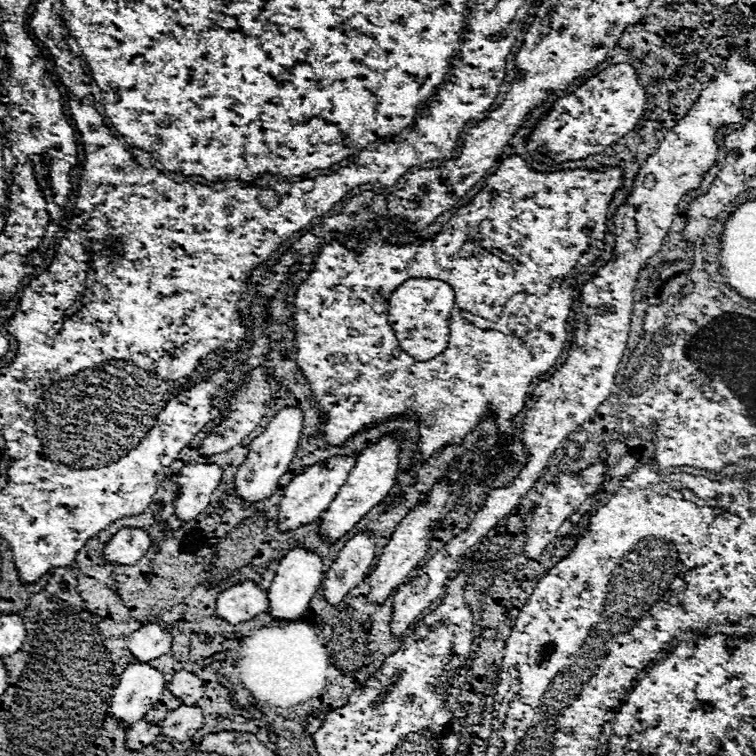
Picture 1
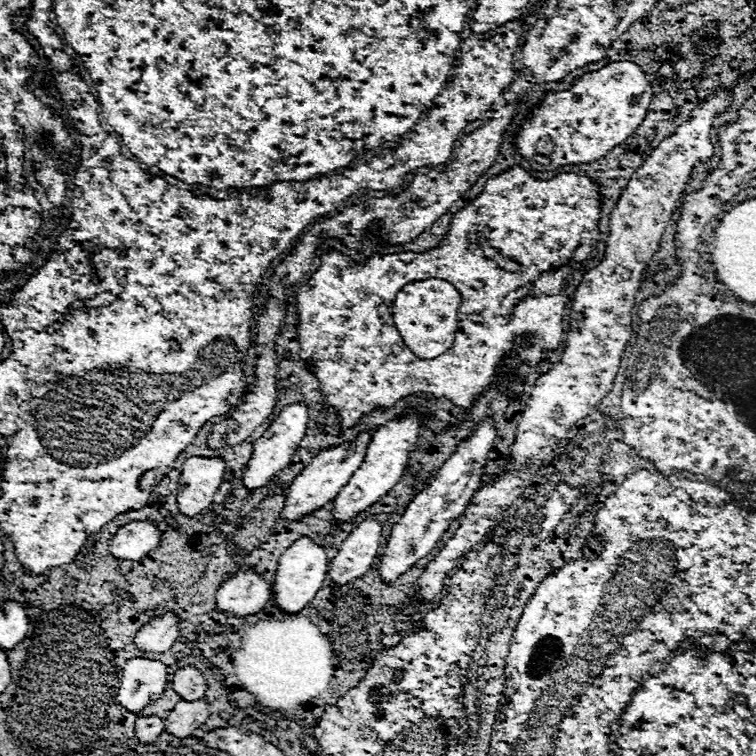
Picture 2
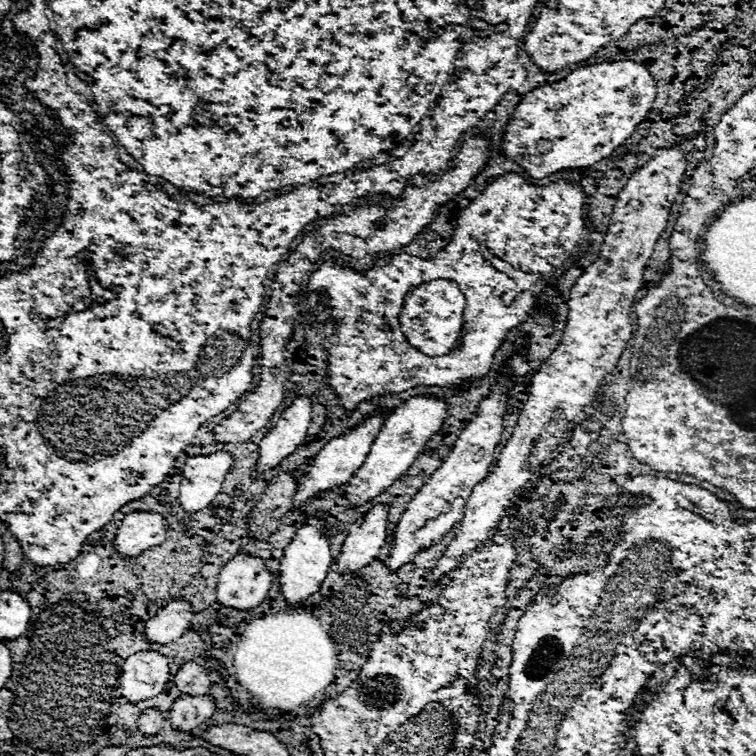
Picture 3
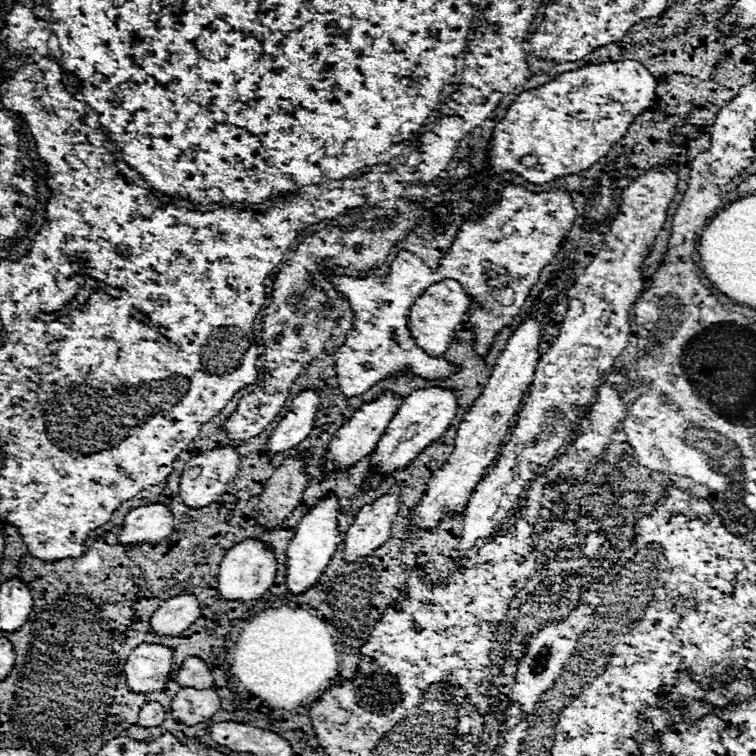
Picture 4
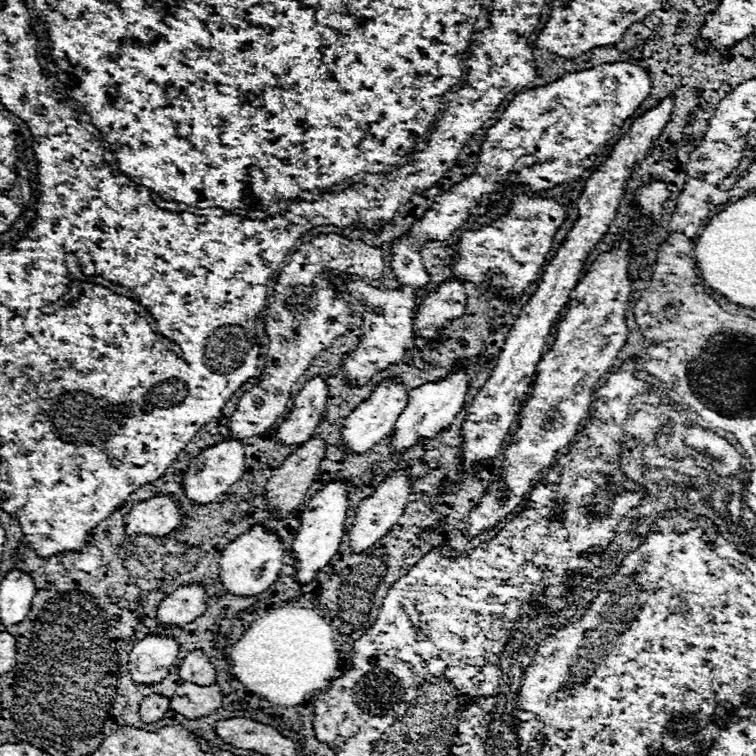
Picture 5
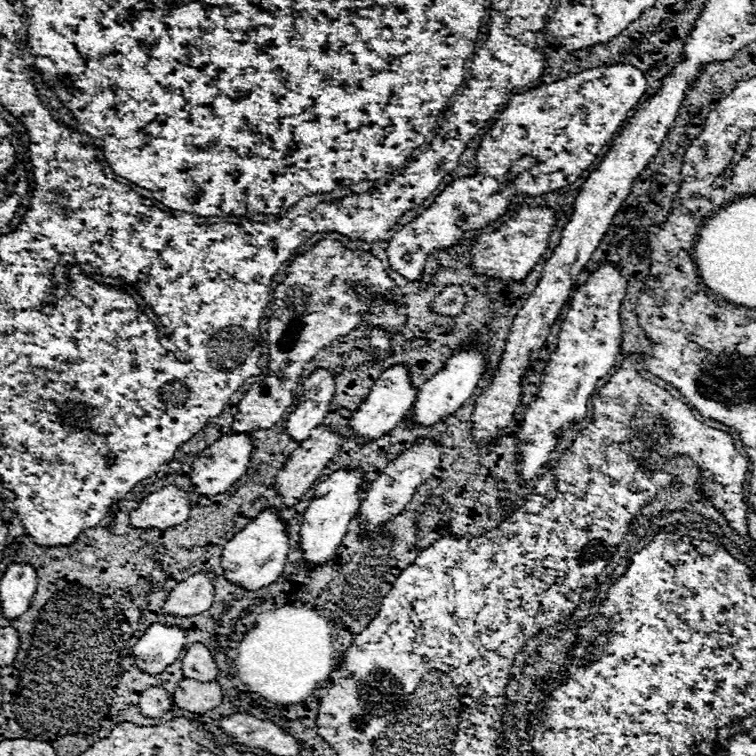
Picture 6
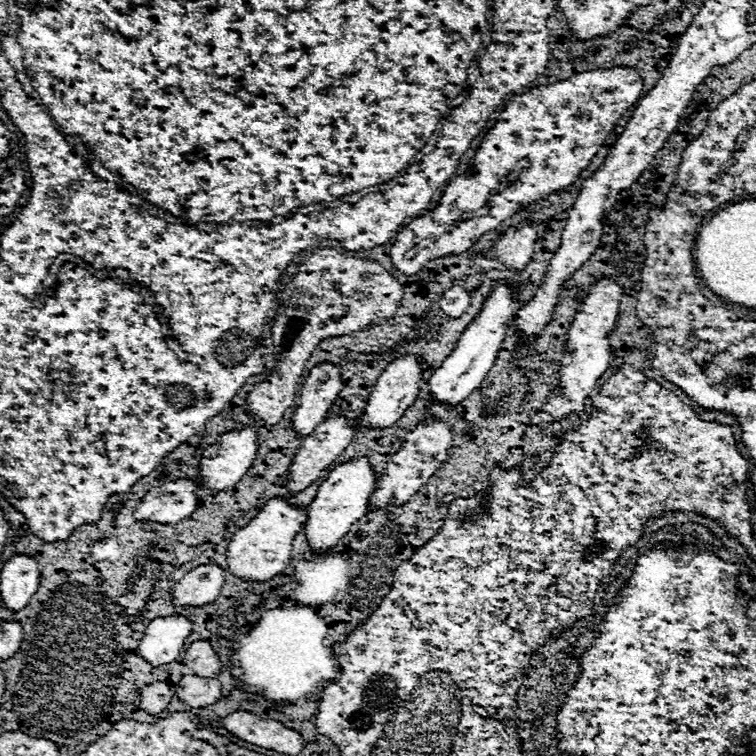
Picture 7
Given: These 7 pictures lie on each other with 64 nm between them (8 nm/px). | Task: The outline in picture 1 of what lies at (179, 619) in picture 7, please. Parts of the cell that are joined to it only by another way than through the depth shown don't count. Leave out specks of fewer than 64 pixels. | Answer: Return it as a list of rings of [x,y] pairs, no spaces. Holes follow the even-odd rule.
[[[130,662],[120,674],[120,682],[112,696],[112,712],[126,724],[134,724],[156,704],[166,688],[164,674],[150,666]]]

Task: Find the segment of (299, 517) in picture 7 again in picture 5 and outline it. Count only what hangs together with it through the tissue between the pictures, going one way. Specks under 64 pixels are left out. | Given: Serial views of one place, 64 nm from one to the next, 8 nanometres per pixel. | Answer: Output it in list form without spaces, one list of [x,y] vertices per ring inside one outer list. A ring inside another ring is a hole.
[[[256,524],[248,532],[240,534],[236,540],[226,544],[224,554],[220,558],[220,570],[222,570],[220,580],[226,586],[226,590],[232,594],[238,596],[260,594],[278,580],[280,568],[284,564],[282,556],[284,556],[282,540],[274,532],[266,530],[262,524]]]

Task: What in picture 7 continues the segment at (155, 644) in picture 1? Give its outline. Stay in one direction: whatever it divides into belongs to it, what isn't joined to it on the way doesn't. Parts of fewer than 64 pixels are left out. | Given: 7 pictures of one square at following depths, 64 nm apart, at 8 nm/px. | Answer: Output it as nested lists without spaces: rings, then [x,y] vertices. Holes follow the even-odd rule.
[[[216,562],[196,566],[176,584],[172,602],[182,606],[210,604],[224,586],[224,580],[226,572]]]

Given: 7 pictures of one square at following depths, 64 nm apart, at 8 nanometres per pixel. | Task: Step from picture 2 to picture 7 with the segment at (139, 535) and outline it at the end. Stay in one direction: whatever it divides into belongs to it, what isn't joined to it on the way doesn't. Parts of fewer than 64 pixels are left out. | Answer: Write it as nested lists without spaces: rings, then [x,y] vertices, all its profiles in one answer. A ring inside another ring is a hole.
[[[178,478],[160,486],[152,486],[140,500],[134,516],[136,520],[176,524],[182,518],[188,518],[200,504],[200,488],[202,484],[198,478]]]

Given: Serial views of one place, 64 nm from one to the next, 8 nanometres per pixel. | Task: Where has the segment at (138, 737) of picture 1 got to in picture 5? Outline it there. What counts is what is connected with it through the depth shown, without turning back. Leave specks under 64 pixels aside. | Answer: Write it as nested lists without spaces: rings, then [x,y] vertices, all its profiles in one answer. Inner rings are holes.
[[[150,694],[140,702],[140,718],[146,724],[164,718],[164,714],[168,710],[170,710],[170,698],[166,698],[162,694]]]

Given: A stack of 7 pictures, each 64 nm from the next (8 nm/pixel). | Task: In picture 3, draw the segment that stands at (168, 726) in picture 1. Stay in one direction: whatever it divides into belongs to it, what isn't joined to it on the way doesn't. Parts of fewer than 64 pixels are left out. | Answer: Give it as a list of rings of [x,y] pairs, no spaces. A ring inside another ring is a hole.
[[[180,694],[172,704],[170,722],[172,726],[186,732],[204,724],[214,712],[216,712],[216,702],[210,694],[204,694],[204,696]]]

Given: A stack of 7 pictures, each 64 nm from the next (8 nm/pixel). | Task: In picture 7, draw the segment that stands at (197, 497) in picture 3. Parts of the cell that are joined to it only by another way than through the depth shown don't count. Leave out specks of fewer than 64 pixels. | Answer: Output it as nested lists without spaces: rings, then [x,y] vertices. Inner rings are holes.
[[[242,426],[238,430],[226,432],[220,436],[220,440],[214,446],[208,446],[202,452],[200,460],[200,476],[204,480],[204,488],[210,490],[226,490],[234,486],[242,476],[252,468],[258,454],[258,432],[254,426]]]

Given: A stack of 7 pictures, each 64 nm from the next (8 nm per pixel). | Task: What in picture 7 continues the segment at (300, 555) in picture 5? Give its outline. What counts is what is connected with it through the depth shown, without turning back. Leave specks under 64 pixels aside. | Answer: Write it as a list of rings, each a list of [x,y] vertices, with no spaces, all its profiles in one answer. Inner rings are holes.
[[[360,456],[360,458],[352,458],[344,464],[340,464],[336,468],[338,472],[330,472],[328,478],[318,486],[316,498],[312,500],[312,504],[308,506],[308,516],[310,520],[306,522],[306,538],[308,544],[312,546],[314,552],[328,552],[334,548],[334,544],[346,536],[346,532],[350,530],[350,526],[354,522],[358,522],[362,516],[368,514],[368,504],[370,504],[370,496],[376,490],[376,482],[378,476],[372,470],[368,458]]]

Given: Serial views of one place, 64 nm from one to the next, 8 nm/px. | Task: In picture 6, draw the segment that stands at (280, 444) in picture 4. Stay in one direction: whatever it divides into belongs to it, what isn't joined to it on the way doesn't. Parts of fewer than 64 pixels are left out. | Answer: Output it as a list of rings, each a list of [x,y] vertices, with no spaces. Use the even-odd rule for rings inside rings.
[[[316,368],[302,384],[302,392],[294,412],[286,420],[286,430],[294,440],[310,438],[310,432],[324,422],[334,398],[334,374],[326,368]]]

